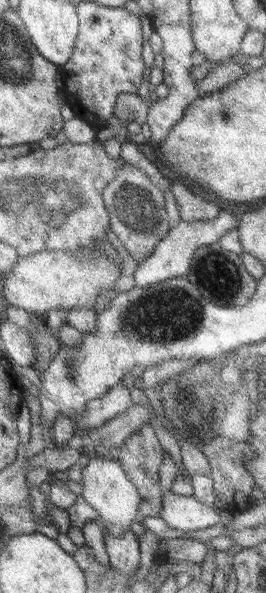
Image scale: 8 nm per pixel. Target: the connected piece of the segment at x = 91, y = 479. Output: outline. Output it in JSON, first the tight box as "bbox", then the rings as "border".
{"bbox":[82,455,141,536],"border":[[[109,455],[91,458],[82,470],[82,496],[84,501],[97,511],[98,519],[105,526],[104,532],[121,536],[130,530],[135,518],[141,520],[141,495],[132,483],[119,460]]]}

